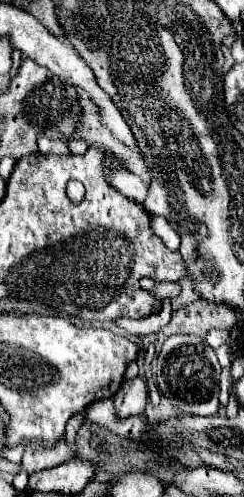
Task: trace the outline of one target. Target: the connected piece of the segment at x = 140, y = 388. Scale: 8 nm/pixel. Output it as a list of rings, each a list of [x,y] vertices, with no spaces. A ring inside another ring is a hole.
[[[139,376],[133,380],[125,380],[117,392],[117,396],[113,398],[115,402],[115,410],[119,414],[119,418],[127,418],[127,416],[141,416],[147,404],[147,382],[141,380]]]

